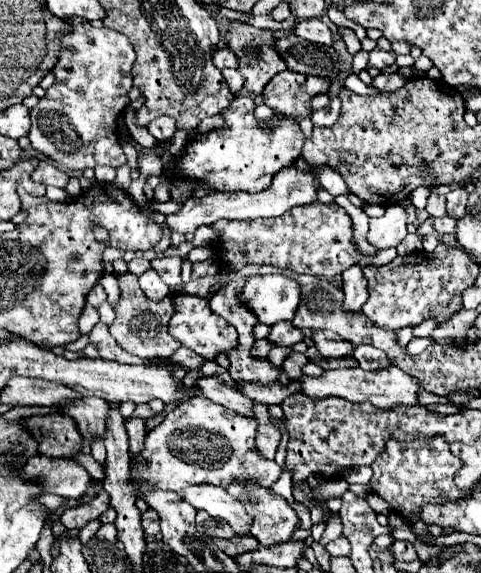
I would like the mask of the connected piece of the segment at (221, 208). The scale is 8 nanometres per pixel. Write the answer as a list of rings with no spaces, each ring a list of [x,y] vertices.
[[[289,166],[283,168],[279,174],[275,174],[271,186],[263,192],[209,192],[203,198],[193,198],[189,196],[183,204],[183,208],[171,216],[167,216],[167,228],[163,230],[165,234],[169,234],[171,230],[177,232],[195,232],[201,224],[215,224],[219,220],[253,220],[253,218],[277,218],[283,212],[287,212],[293,206],[305,206],[305,204],[313,204],[317,202],[317,190],[321,188],[321,182],[317,178],[317,174],[301,170],[297,166]]]

